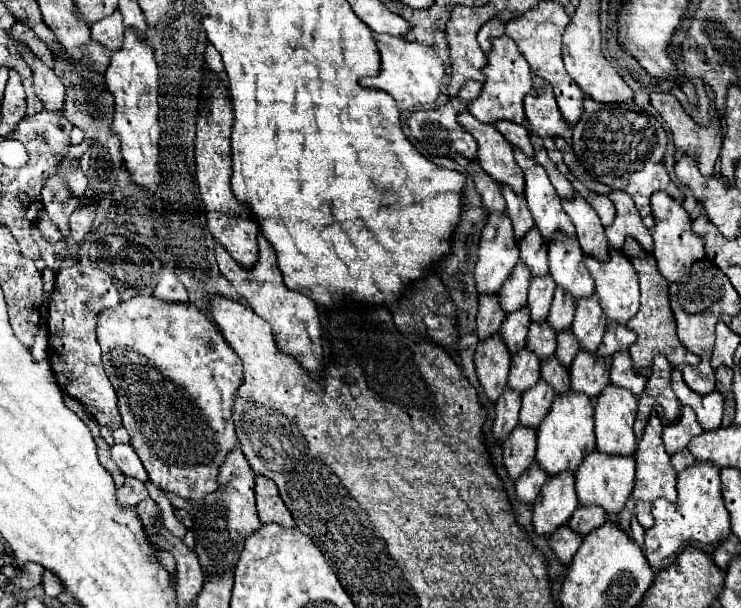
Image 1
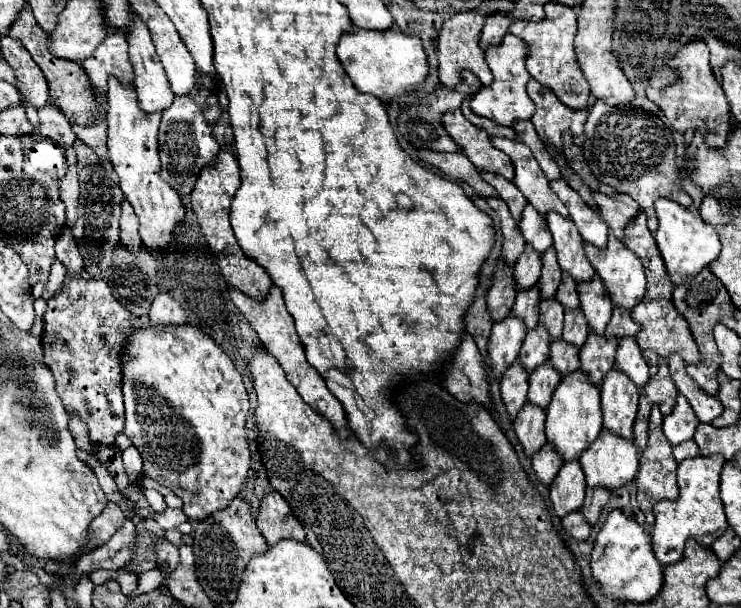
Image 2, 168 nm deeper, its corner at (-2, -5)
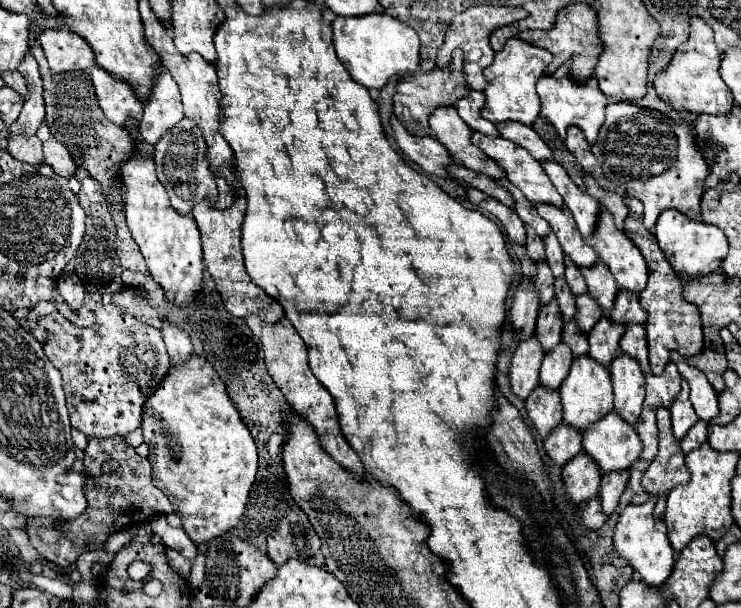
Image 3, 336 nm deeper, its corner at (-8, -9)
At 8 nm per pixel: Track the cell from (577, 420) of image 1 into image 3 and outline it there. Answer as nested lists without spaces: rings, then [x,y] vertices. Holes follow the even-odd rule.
[[[584,355],[582,359],[574,359],[568,379],[562,381],[560,399],[564,407],[564,423],[584,433],[588,427],[592,427],[596,421],[604,419],[612,411],[610,371],[606,371],[606,367],[598,367],[598,363],[594,363],[588,355]]]

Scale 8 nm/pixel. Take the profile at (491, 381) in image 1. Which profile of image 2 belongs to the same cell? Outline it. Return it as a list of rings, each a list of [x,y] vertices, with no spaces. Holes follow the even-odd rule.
[[[512,313],[502,321],[494,323],[490,343],[488,343],[488,353],[496,377],[502,377],[506,367],[516,361],[524,337],[526,337],[524,321]]]

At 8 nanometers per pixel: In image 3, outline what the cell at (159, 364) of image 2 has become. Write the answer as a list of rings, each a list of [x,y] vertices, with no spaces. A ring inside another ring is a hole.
[[[190,355],[186,363],[172,365],[158,385],[158,389],[146,399],[142,409],[142,435],[150,447],[152,479],[174,505],[174,513],[182,519],[182,527],[188,537],[200,545],[216,535],[234,529],[246,509],[246,501],[252,483],[258,473],[256,443],[246,427],[240,411],[232,403],[226,383],[202,355]]]

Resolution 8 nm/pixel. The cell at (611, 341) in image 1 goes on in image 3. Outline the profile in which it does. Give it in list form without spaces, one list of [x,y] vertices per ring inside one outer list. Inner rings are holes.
[[[620,291],[614,303],[614,317],[616,325],[636,325],[646,323],[646,311],[642,311],[638,303],[638,295],[630,295],[628,291]]]

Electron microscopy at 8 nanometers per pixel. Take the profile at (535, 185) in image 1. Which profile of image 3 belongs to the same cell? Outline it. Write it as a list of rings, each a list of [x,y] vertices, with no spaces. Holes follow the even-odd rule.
[[[476,133],[472,135],[472,141],[476,143],[476,147],[480,147],[490,159],[494,159],[504,171],[506,171],[506,177],[512,185],[516,185],[530,203],[538,205],[538,203],[546,203],[546,205],[554,205],[554,207],[562,207],[562,197],[558,195],[558,191],[554,191],[550,179],[546,179],[546,173],[542,171],[542,163],[536,161],[524,147],[518,147],[516,143],[504,139],[504,137],[488,137],[488,135],[482,135],[482,133]]]

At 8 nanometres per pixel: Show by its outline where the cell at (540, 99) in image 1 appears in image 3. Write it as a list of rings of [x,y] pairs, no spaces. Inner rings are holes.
[[[562,65],[554,75],[550,77],[540,77],[540,81],[536,83],[536,91],[540,95],[540,101],[542,101],[542,109],[540,109],[540,117],[546,119],[548,123],[554,125],[554,129],[558,131],[558,135],[562,139],[566,139],[566,131],[570,125],[576,125],[582,129],[586,141],[590,145],[596,143],[596,137],[598,137],[598,131],[604,123],[604,107],[608,103],[606,95],[602,95],[602,91],[598,89],[598,83],[594,77],[588,79],[586,85],[576,85],[572,83],[572,79],[568,77],[568,67]]]

